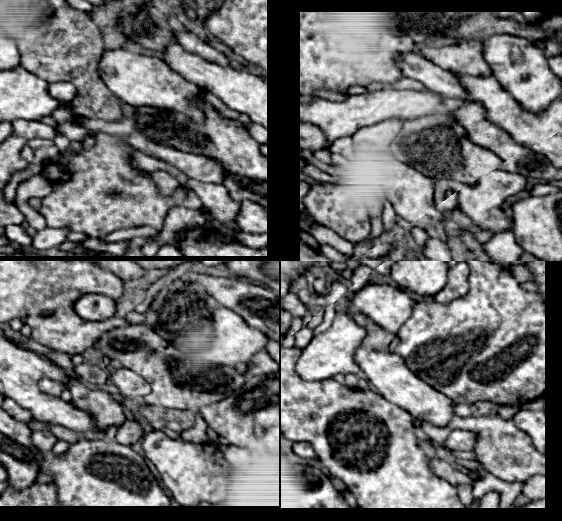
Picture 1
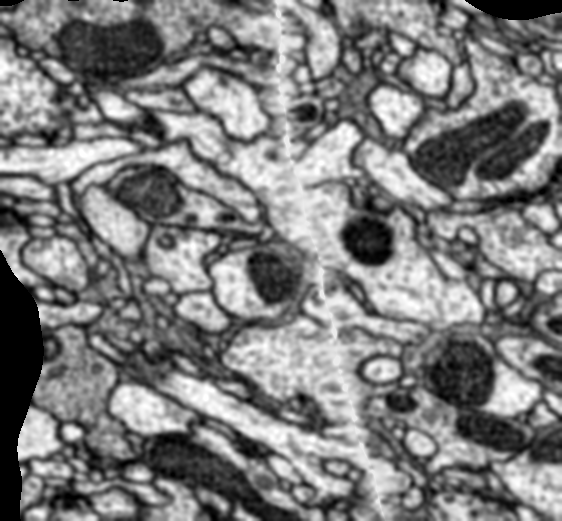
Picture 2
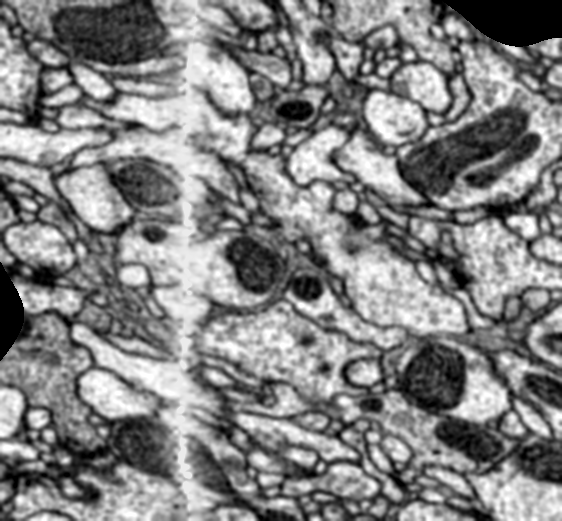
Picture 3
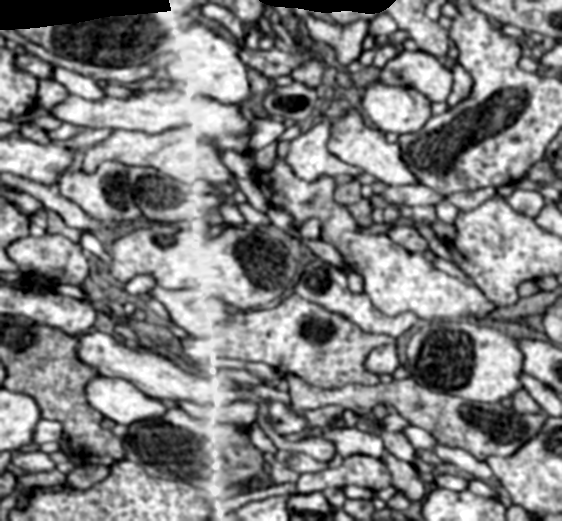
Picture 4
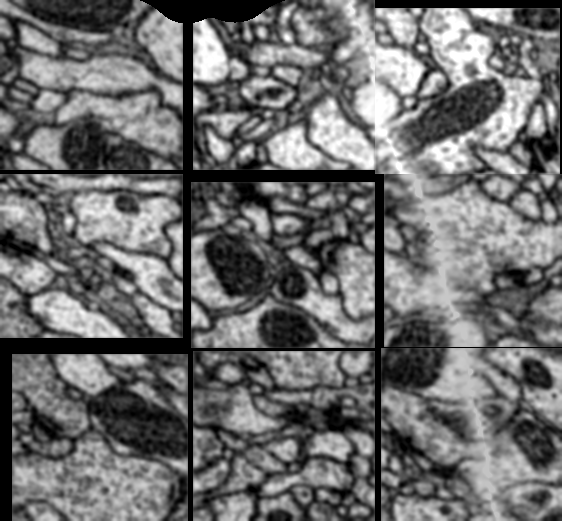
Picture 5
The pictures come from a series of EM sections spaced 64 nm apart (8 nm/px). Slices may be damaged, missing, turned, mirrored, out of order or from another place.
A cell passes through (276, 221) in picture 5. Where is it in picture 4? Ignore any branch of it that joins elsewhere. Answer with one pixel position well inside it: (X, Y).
(310, 230)

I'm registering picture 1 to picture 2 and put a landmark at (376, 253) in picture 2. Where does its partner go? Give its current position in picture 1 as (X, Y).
(365, 453)

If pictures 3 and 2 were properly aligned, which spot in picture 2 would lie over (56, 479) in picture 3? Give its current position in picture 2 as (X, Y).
(88, 496)

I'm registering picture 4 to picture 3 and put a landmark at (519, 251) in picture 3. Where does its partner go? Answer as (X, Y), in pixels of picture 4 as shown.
(525, 230)

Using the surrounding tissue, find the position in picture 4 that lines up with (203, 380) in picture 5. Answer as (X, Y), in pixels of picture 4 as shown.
(233, 387)

